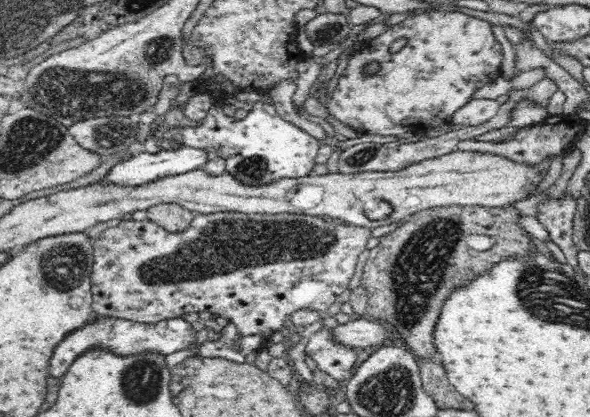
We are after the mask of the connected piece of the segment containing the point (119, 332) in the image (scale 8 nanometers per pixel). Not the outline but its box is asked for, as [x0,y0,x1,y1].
[50,315,195,378]

